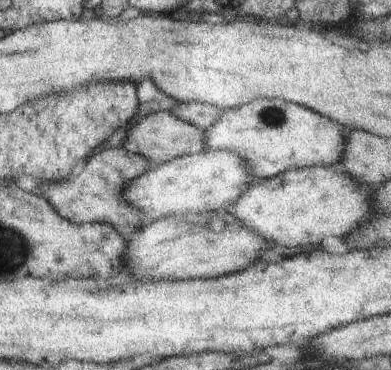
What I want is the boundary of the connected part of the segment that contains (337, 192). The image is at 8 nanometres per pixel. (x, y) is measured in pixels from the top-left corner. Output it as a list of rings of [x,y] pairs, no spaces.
[[[312,166],[289,169],[270,179],[254,182],[235,204],[227,209],[237,222],[242,222],[250,230],[262,234],[270,243],[286,247],[294,245],[318,245],[326,237],[346,239],[352,231],[361,228],[373,215],[373,201],[370,189],[361,186],[340,166]]]

